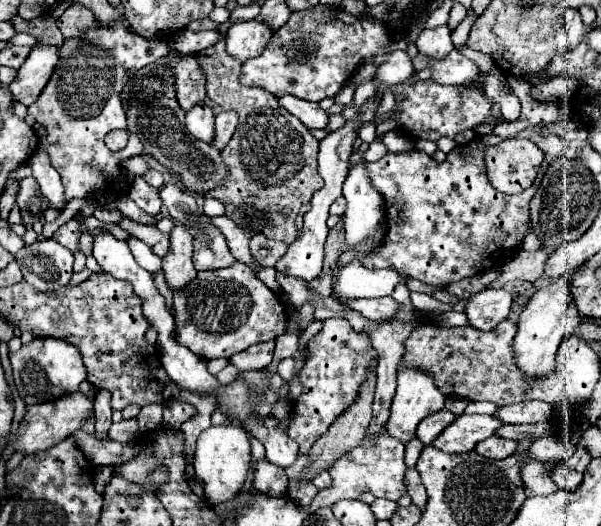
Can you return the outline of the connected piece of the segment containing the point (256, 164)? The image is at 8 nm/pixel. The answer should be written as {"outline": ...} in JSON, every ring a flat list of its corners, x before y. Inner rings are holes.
{"outline":[[219,34,219,40,213,46,197,52,195,58,207,76,207,96,223,110,235,110,239,114,237,130,221,152,223,162,229,168,229,178,209,196,221,200,223,204,233,202,233,198,253,200,255,204,271,210,273,214,267,214,267,218,271,218,271,226,263,234,291,244,299,236,293,224,295,214,311,200,315,190,323,186,323,180,317,172,319,140,313,138,311,132,293,114,287,114,287,110,275,102,273,94,267,94,263,88,245,86,239,82,241,62,227,54,223,34],[285,208,291,208,291,212,285,214],[275,214,283,214,283,218,275,222]]}

